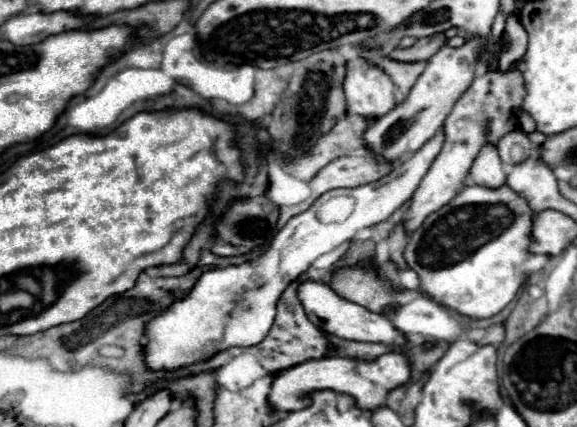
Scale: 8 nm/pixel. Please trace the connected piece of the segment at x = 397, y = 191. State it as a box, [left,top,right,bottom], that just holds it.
[145,134,443,370]

